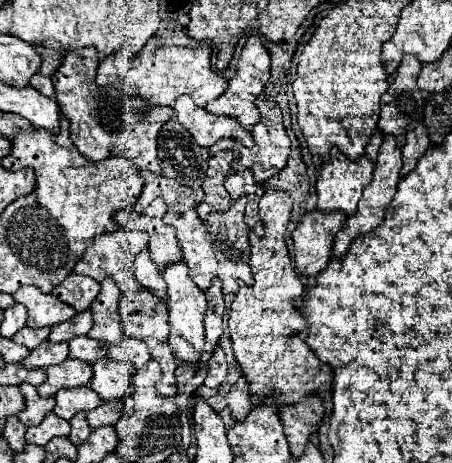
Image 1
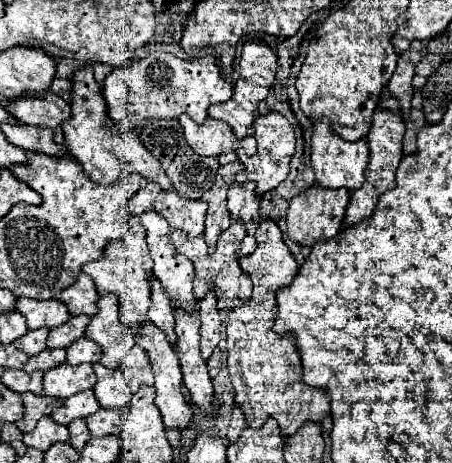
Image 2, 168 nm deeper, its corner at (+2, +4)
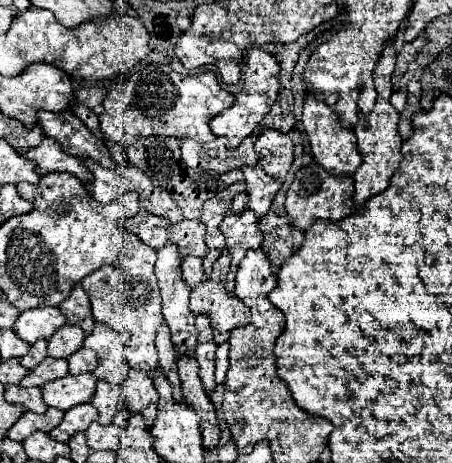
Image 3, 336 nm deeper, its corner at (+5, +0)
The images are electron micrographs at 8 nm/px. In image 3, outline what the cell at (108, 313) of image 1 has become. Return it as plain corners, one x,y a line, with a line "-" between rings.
94,323
94,331
84,339
84,347
90,347
98,355
98,367
94,375
98,379
106,379
110,383
124,383
128,375
126,363
126,347
130,335
118,333
104,323

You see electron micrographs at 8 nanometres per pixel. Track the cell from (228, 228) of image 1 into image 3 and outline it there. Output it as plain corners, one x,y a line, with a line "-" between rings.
224,251
216,263
214,263
214,273
210,277
206,277
204,269
202,269
202,259
200,257
186,257
182,261
182,273
184,273
184,279
186,283
190,285
192,293
190,293
190,311
192,313
206,313
212,321
212,327
218,329
220,333
228,333
232,331
234,327
240,327
244,323
250,323
250,309
234,295
234,293
228,293
226,287
224,287
224,281
226,281
226,273
230,269
230,253

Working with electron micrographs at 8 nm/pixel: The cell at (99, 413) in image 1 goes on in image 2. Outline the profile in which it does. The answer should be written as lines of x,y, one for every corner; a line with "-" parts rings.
99,409
87,419
87,427
93,437
105,437
105,435
121,435
123,419
119,409

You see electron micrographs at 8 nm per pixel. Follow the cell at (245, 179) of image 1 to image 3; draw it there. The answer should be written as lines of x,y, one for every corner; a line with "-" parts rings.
244,209
242,213
230,213
220,223
220,231
226,237
226,247
234,255
234,251
258,249
262,243
262,233
258,229
258,219
254,211

